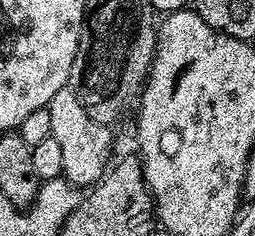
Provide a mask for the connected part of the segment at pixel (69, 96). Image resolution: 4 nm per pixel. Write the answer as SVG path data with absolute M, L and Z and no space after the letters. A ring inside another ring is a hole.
M65 88L53 96L53 100L46 106L49 112L49 120L53 124L51 137L57 140L61 147L61 153L65 168L63 177L68 182L72 182L76 188L90 188L103 177L108 169L109 161L107 157L111 154L111 134L110 129L101 128L100 123L94 122L85 112L81 100L70 88Z

